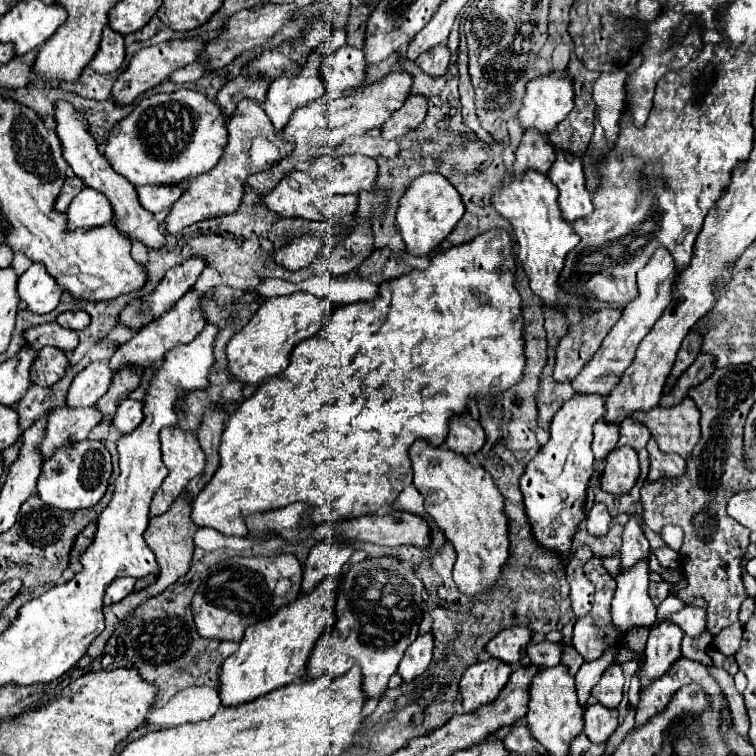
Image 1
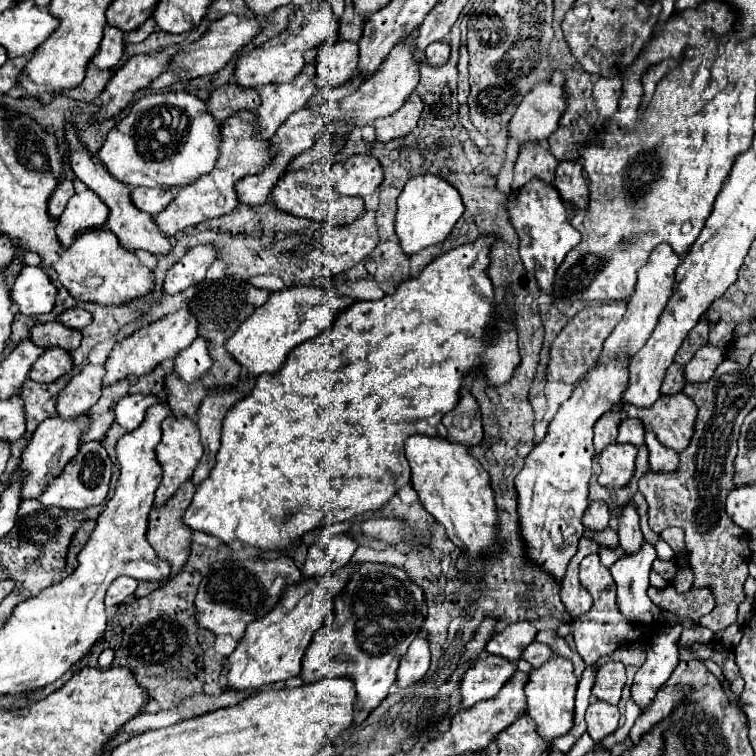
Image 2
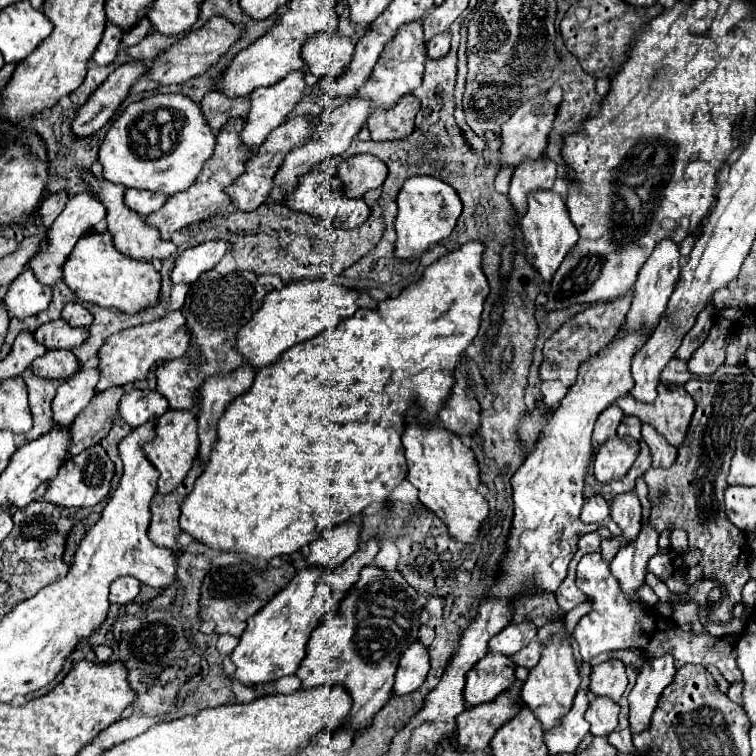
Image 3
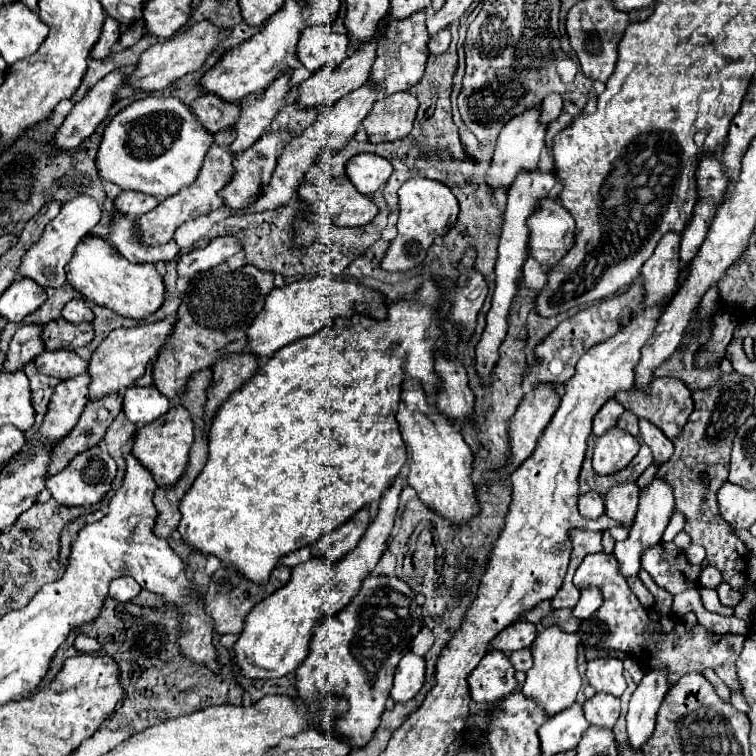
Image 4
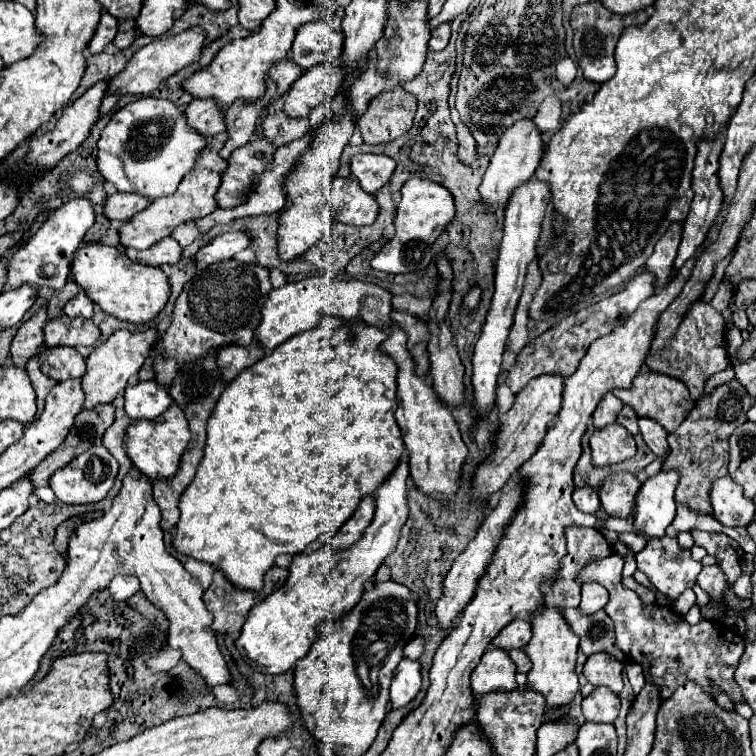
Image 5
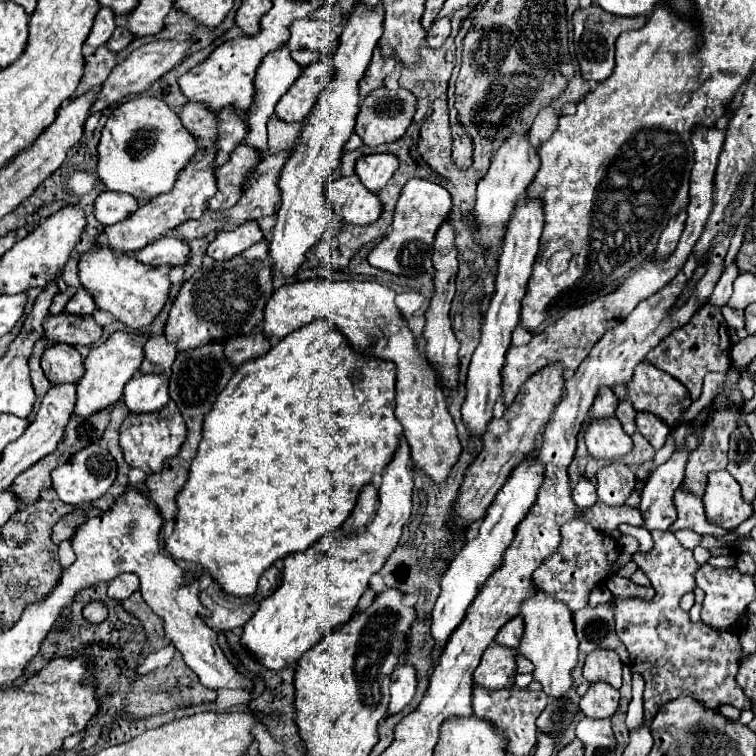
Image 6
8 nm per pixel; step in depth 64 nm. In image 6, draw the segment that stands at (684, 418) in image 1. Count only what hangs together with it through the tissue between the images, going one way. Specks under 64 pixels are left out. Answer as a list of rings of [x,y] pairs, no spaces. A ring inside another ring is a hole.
[[[646,360],[640,364],[640,368],[636,368],[636,372],[628,384],[614,384],[612,392],[620,400],[630,400],[638,412],[652,412],[652,414],[664,418],[664,422],[668,422],[670,426],[676,426],[676,420],[682,416],[682,412],[690,404],[690,396],[688,396],[688,390],[684,388],[684,384],[680,384],[676,378],[672,378],[670,374],[652,366]]]

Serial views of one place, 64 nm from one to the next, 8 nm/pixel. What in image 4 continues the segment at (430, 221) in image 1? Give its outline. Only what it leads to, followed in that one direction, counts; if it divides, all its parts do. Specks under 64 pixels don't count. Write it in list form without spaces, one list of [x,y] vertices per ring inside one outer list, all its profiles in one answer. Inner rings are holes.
[[[410,178],[398,190],[398,198],[400,198],[400,218],[396,224],[398,236],[390,242],[390,246],[384,252],[384,258],[380,260],[380,268],[386,272],[406,272],[410,268],[420,266],[424,260],[424,250],[432,246],[436,236],[444,236],[458,216],[456,196],[452,196],[452,190],[446,184],[440,184],[436,180]]]

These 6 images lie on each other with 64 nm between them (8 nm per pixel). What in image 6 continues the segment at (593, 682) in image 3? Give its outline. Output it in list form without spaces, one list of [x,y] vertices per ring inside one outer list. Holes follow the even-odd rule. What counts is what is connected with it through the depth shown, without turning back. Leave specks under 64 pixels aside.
[[[594,650],[586,656],[584,678],[588,682],[608,682],[614,688],[622,686],[622,662],[612,650]]]

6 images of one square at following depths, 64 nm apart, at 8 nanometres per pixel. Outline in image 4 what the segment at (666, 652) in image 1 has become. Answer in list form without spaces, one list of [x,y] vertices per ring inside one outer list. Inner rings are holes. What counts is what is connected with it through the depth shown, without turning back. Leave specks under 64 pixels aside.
[[[648,670],[640,682],[640,686],[636,688],[636,692],[630,698],[630,708],[626,714],[626,722],[628,722],[628,742],[632,750],[642,750],[642,746],[648,742],[648,738],[654,734],[654,724],[656,724],[656,714],[658,708],[664,700],[668,692],[668,682],[664,680],[664,672],[652,672]]]

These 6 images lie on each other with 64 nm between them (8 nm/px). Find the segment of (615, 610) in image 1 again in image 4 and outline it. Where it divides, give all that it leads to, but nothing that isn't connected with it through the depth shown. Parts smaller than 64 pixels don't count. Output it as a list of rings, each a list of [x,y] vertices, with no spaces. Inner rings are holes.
[[[654,478],[644,490],[640,490],[640,500],[638,500],[638,512],[636,512],[636,520],[630,528],[630,536],[624,542],[616,542],[614,546],[614,556],[618,558],[620,564],[620,574],[622,576],[638,576],[640,570],[640,554],[642,550],[658,544],[662,540],[662,534],[674,514],[674,494],[672,494],[672,486],[660,478]]]

